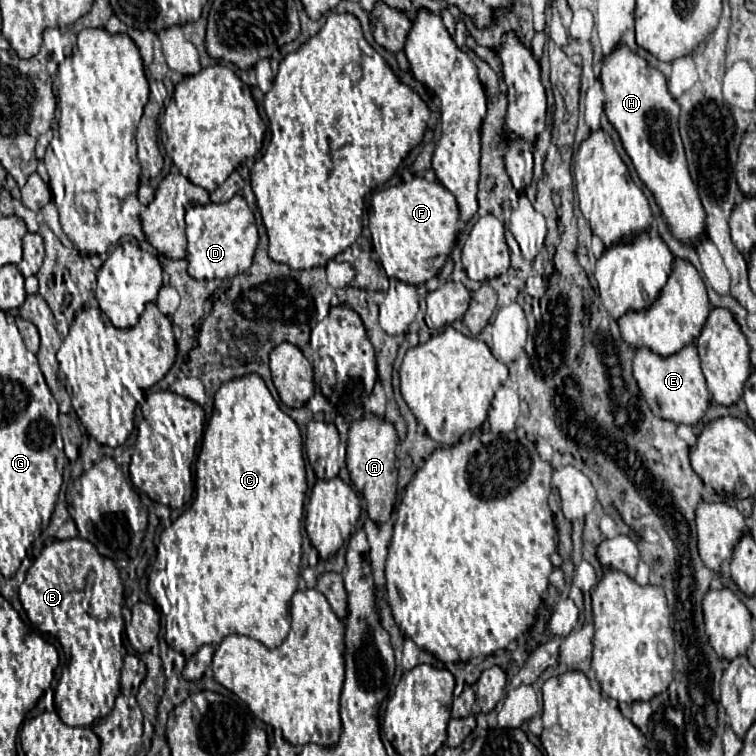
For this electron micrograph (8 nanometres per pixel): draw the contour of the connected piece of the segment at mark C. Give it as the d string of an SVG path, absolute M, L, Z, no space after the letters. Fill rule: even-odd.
M243 375L241 379L231 379L231 381L227 381L227 383L223 383L221 387L219 387L219 391L215 393L215 407L213 407L213 415L211 415L211 419L209 419L209 423L207 423L207 429L205 429L205 435L203 435L203 443L201 443L201 451L199 451L199 455L197 455L197 463L195 463L195 499L193 499L193 503L191 503L191 507L177 519L177 521L173 521L173 523L166 528L160 537L159 545L157 546L157 559L159 561L155 561L153 566L153 572L151 572L151 577L149 577L148 582L148 593L153 598L155 604L160 608L161 613L165 617L165 641L167 641L167 645L171 647L171 649L175 649L175 651L179 651L179 653L183 653L183 655L193 655L199 647L203 647L203 645L219 645L221 643L221 639L223 637L227 637L227 635L233 635L233 633L239 633L239 635L247 635L247 637L253 637L253 639L257 639L257 641L261 641L263 645L267 645L269 649L275 649L275 647L279 647L281 643L283 643L283 639L287 637L287 633L289 633L289 605L291 605L291 597L293 597L293 593L297 591L297 581L299 581L299 565L301 565L301 519L303 519L303 505L305 505L305 491L307 491L307 479L305 479L305 461L303 461L303 439L301 439L301 433L299 433L299 427L297 427L297 423L289 417L289 415L285 415L283 411L281 411L281 407L277 405L277 401L273 399L273 395L269 393L269 389L267 389L267 385L265 385L265 381L259 377L259 375ZM181 585L181 591L183 591L183 597L185 597L185 611L175 611L173 609L173 601L171 601L171 595L175 595L175 591L177 591L177 587Z

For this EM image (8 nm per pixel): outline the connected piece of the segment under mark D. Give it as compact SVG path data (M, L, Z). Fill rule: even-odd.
M235 195L225 203L207 203L189 207L185 213L187 223L187 261L189 275L195 279L225 279L245 273L251 267L257 247L257 227L253 211L249 209L243 195Z

